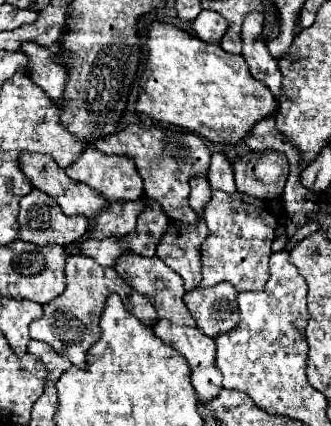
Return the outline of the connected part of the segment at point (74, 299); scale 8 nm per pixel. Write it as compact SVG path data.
M85 255L70 256L65 267L65 277L67 277L67 289L59 297L43 305L45 311L43 317L31 323L29 331L31 339L49 343L59 355L69 357L75 367L85 365L87 349L99 339L99 313L103 311L103 301L107 299L109 293L115 291L123 299L127 309L135 313L135 317L139 317L139 321L143 321L145 325L155 323L155 309L151 301L147 301L147 297L143 297L141 293L135 293L135 289L131 289L115 273L113 267L101 267L91 257Z

